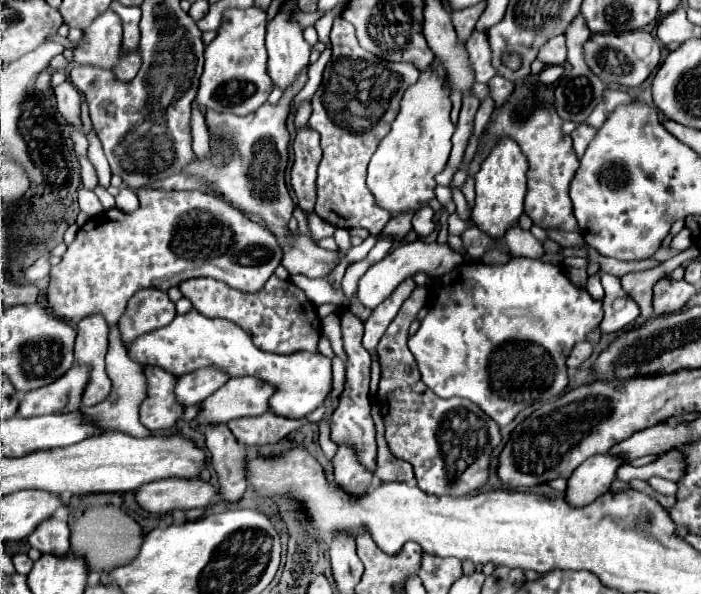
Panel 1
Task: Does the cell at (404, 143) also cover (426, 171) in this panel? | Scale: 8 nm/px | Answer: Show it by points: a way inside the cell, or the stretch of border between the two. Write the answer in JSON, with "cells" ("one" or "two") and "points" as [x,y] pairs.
{"cells":"one","points":[[412,167]]}

